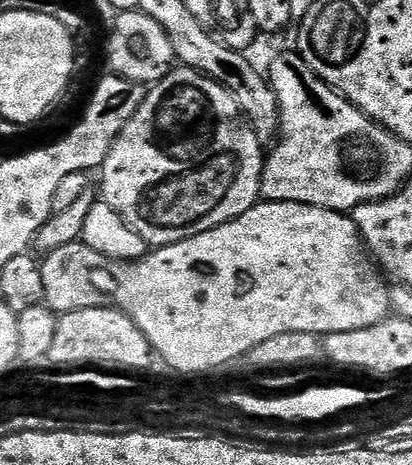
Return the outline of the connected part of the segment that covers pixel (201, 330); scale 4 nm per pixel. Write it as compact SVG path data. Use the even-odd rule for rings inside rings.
M280 200L257 203L249 210L245 210L245 214L241 214L213 230L205 230L205 234L197 234L188 240L148 251L147 255L142 256L140 260L110 260L97 254L97 250L85 246L82 242L76 242L46 253L42 257L41 263L45 278L43 298L47 307L55 311L56 314L76 312L82 308L118 308L137 325L141 334L145 334L145 338L150 342L154 355L158 359L160 356L169 367L176 368L179 372L191 372L187 374L207 372L210 368L222 369L230 360L239 360L254 347L259 346L261 342L266 342L269 338L276 337L277 334L312 332L314 336L322 338L329 332L372 328L374 324L380 324L381 321L388 319L390 312L387 311L391 308L391 296L387 293L388 281L384 279L380 269L373 263L372 257L365 251L365 245L350 215L308 204L294 204Z

